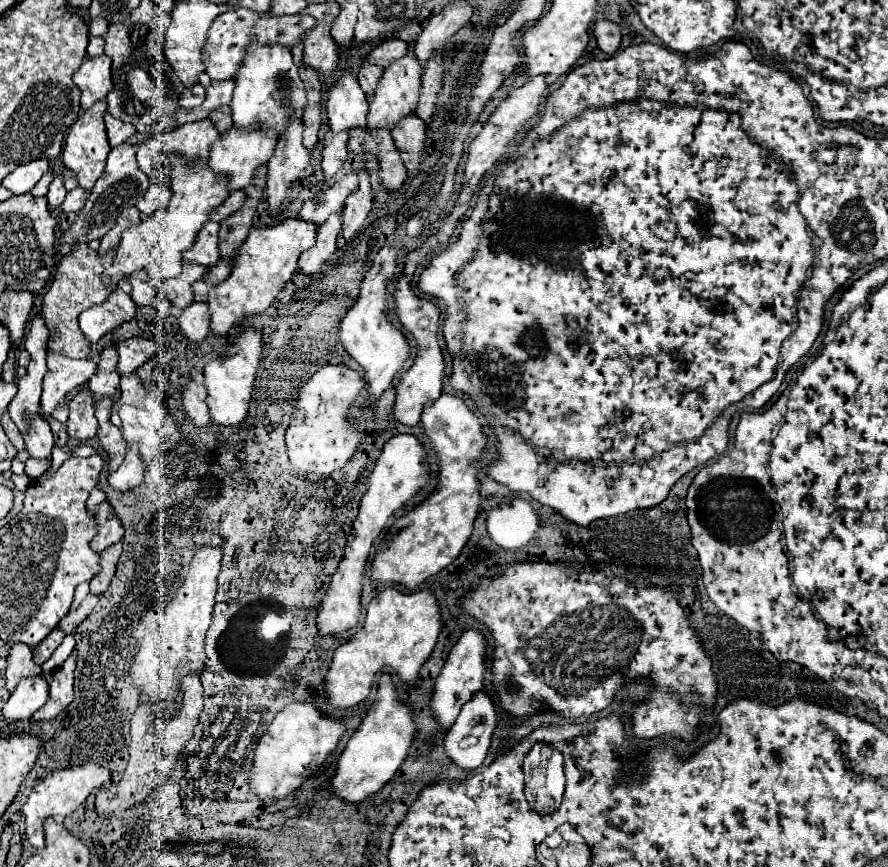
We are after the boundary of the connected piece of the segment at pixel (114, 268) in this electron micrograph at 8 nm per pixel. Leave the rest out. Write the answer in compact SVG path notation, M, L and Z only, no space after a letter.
M168 154L168 160L172 166L170 204L166 204L164 208L158 208L152 216L144 218L136 226L130 226L122 234L116 260L104 272L104 282L108 282L118 272L122 272L124 280L128 280L130 272L136 272L136 270L146 270L154 280L176 278L182 270L182 252L192 248L196 240L196 232L204 226L204 222L210 220L208 214L212 212L212 208L220 206L230 196L228 184L224 184L224 176L216 176L216 172L212 172L210 166L202 166L202 168L190 166L190 162L184 160L184 156L180 158L174 154Z

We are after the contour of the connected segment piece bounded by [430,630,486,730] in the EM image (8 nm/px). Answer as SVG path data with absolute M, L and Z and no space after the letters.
M466 630L460 636L460 640L456 642L456 646L450 650L444 668L434 682L434 692L432 692L432 700L430 700L430 710L436 716L436 720L440 722L440 730L448 730L454 724L460 708L468 700L472 700L472 696L476 692L482 690L482 678L484 678L484 672L486 672L484 650L486 650L484 636L476 630Z

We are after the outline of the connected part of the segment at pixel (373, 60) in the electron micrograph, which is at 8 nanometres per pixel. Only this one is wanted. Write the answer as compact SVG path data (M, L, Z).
M388 38L382 44L378 44L376 48L370 50L370 54L366 56L366 60L370 64L380 64L380 66L388 66L390 62L402 58L406 54L406 42L402 42L400 38Z

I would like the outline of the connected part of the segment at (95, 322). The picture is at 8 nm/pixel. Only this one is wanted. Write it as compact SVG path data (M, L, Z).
M116 290L108 296L104 304L92 306L80 314L80 328L86 334L86 338L94 344L106 332L132 320L134 312L136 304L132 302L130 294L126 294L124 290Z

